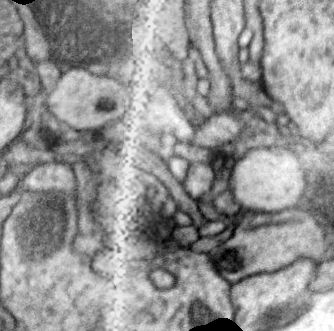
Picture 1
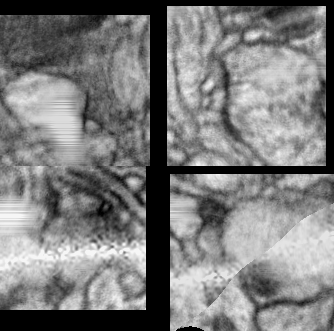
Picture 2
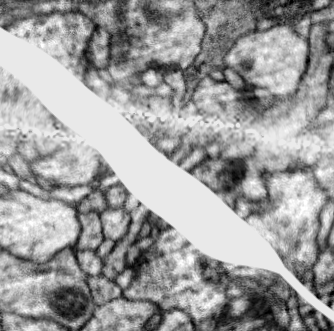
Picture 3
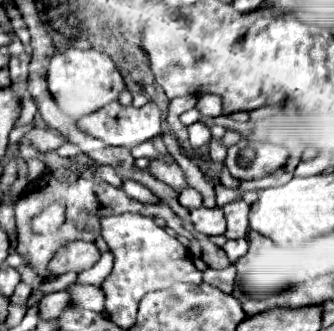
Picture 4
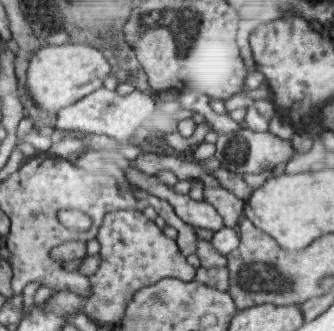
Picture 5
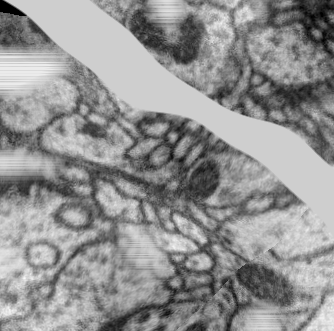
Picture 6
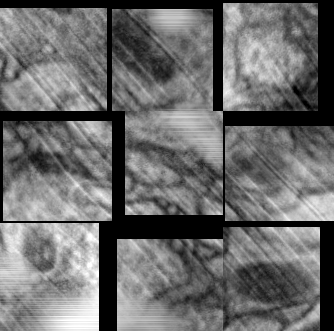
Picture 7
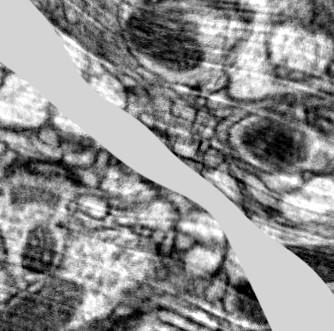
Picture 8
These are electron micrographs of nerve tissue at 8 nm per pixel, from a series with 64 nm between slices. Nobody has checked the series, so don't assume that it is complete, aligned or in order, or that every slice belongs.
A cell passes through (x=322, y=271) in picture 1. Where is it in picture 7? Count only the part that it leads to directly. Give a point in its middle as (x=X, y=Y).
(x=288, y=314)

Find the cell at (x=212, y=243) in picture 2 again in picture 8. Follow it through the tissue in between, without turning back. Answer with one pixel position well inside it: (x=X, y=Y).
(x=228, y=185)

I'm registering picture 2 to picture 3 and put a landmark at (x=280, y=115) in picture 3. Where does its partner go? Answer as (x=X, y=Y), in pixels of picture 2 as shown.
(x=30, y=146)

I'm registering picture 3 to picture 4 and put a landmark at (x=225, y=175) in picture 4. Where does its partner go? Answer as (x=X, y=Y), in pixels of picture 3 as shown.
(x=99, y=176)

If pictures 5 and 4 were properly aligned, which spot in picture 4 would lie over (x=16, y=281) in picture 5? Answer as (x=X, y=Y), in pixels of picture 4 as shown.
(x=20, y=288)

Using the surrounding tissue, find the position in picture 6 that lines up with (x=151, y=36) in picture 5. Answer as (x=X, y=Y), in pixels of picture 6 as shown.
(x=156, y=36)

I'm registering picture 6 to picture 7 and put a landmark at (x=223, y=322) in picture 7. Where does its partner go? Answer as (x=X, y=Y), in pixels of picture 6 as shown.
(x=233, y=308)

